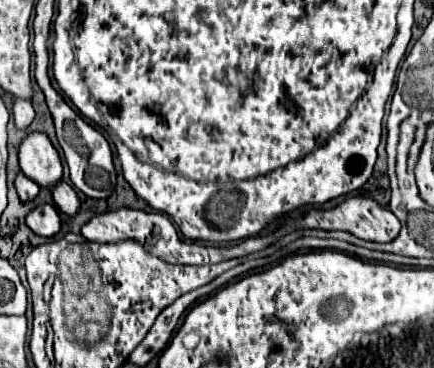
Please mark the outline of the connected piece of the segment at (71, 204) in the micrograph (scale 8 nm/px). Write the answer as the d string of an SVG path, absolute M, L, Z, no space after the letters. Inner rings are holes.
M59 180L59 182L51 188L51 196L53 196L53 200L55 200L55 204L57 204L57 208L59 208L61 212L65 212L65 214L75 214L75 212L79 210L79 198L77 198L75 190L73 190L67 182Z

